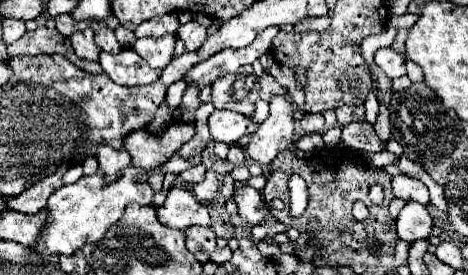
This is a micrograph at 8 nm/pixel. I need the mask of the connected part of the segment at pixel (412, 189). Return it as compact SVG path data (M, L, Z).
M397 174L397 176L393 176L391 184L393 184L393 194L397 198L401 198L401 200L417 200L417 202L421 202L425 206L429 204L429 190L421 180L405 176L405 174Z

